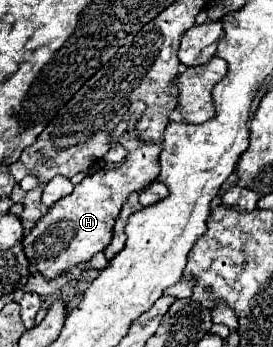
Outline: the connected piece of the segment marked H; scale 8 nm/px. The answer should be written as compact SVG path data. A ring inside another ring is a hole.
M131 128L131 136L139 138L143 144L131 150L127 160L113 170L97 170L75 186L75 190L55 202L49 212L35 224L35 228L25 236L25 254L47 278L55 278L67 272L71 266L87 262L93 254L105 250L113 238L113 226L121 212L121 206L131 192L141 192L153 184L159 176L159 154L163 150L161 142L147 142L139 136L137 128Z

